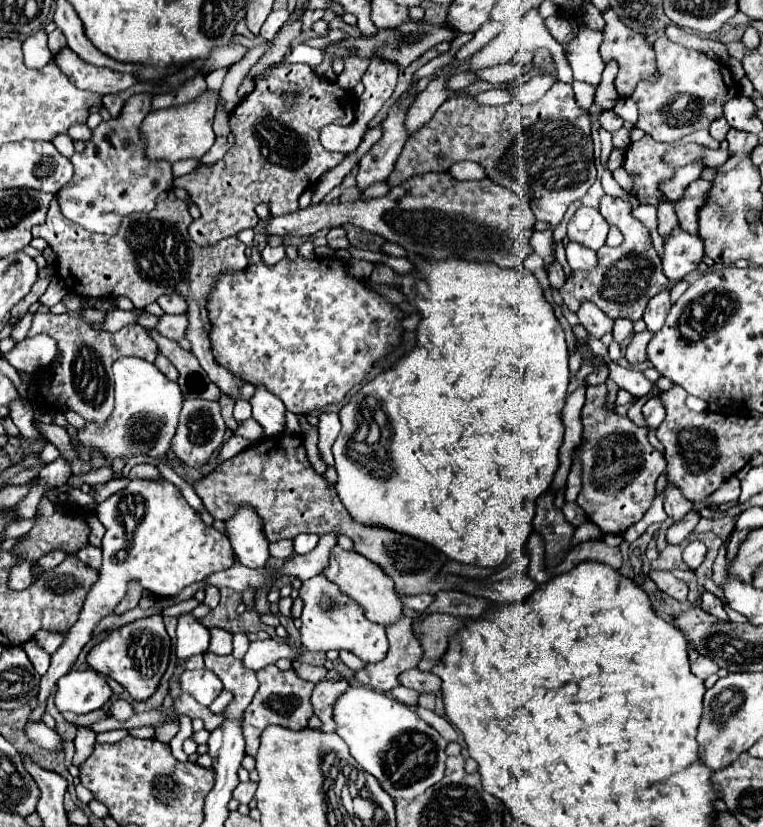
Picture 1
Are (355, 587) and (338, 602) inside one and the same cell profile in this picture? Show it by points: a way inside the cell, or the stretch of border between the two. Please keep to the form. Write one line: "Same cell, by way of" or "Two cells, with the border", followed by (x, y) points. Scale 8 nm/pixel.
Two cells, with the border (321, 573), (327, 580), (339, 586), (347, 596), (356, 600), (364, 608), (365, 616), (369, 620), (382, 624), (385, 627)

